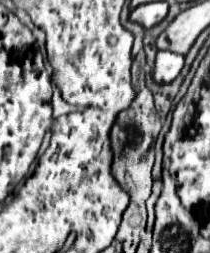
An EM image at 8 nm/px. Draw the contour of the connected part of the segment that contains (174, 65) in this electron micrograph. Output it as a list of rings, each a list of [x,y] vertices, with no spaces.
[[[161,50],[157,52],[157,60],[155,60],[155,68],[153,68],[153,78],[157,82],[173,82],[179,72],[185,66],[185,56],[171,52],[171,50]]]

